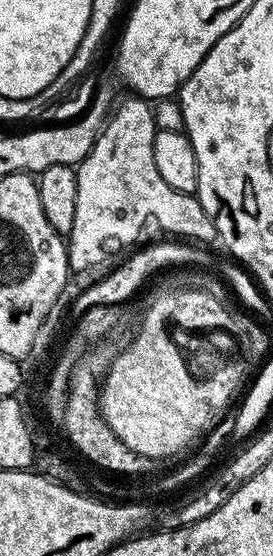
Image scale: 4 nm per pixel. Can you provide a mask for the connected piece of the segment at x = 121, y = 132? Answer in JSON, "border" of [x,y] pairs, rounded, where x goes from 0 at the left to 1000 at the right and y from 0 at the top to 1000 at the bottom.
{"border":[[[473,176],[443,189],[410,196],[407,207],[388,214],[381,230],[355,243],[355,254],[319,284],[278,297],[282,347],[275,349],[275,406],[260,406],[245,426],[253,450],[253,478],[271,491],[311,489],[381,468],[399,468],[414,453],[443,453],[473,446],[531,417],[542,403],[564,403],[604,417],[623,417],[634,428],[689,428],[707,435],[799,430],[788,406],[773,392],[744,378],[718,351],[659,345],[582,315],[568,306],[568,270],[560,257],[582,236],[575,221],[560,218],[560,198],[549,182],[527,176]]]}

